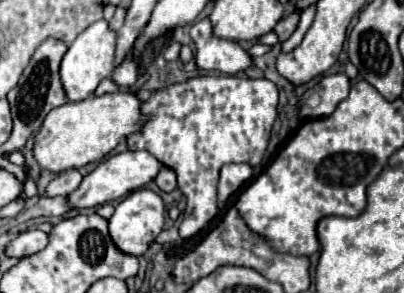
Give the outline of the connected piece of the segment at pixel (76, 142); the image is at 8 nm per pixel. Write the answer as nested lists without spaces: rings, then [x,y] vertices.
[[[130,90],[104,94],[100,98],[90,96],[82,102],[66,102],[64,106],[54,108],[42,122],[42,128],[34,140],[34,158],[44,170],[52,170],[56,174],[70,168],[82,168],[90,162],[100,162],[118,146],[118,142],[144,126],[140,106],[140,98]]]

